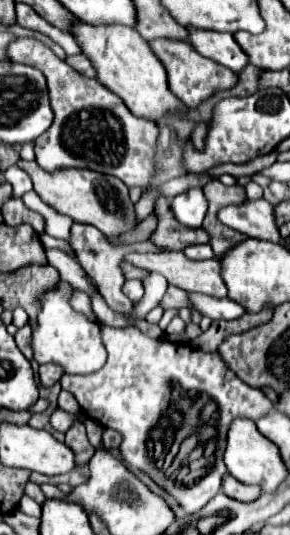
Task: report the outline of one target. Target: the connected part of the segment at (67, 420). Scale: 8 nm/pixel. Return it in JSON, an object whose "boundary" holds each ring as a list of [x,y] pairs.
{"boundary":[[[56,410],[50,418],[50,424],[58,430],[58,432],[66,432],[70,426],[74,426],[74,422],[78,422],[80,418],[76,414],[68,414],[64,410]]]}

